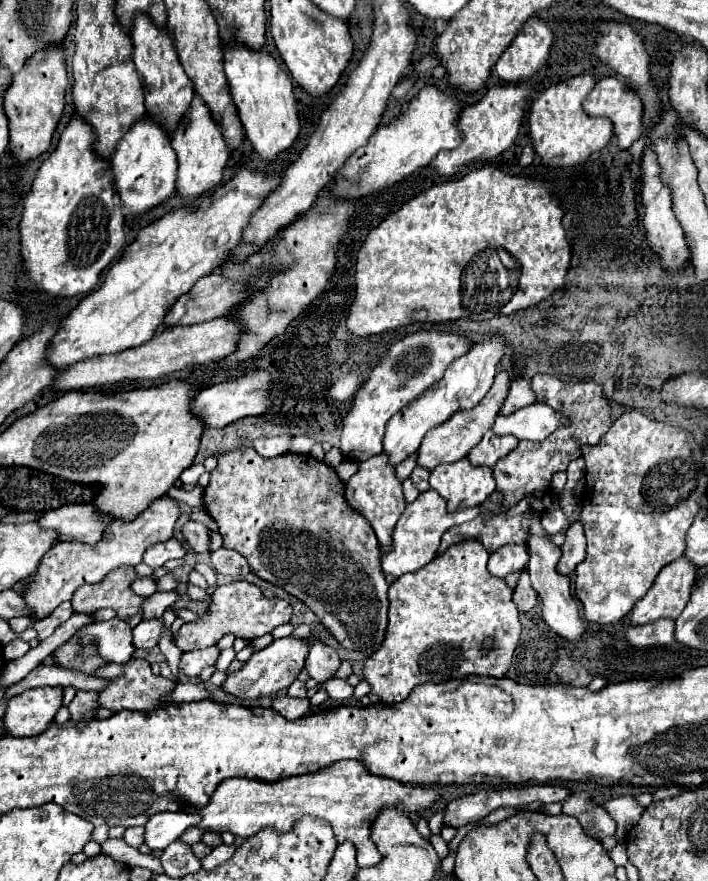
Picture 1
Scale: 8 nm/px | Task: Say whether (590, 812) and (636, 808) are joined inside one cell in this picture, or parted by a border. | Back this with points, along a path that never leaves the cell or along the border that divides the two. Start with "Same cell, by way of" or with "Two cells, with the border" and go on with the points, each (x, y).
Two cells, with the border (602, 802), (602, 805), (606, 808), (606, 811), (611, 815), (611, 818), (613, 818), (613, 820), (615, 820), (616, 822), (616, 837)

